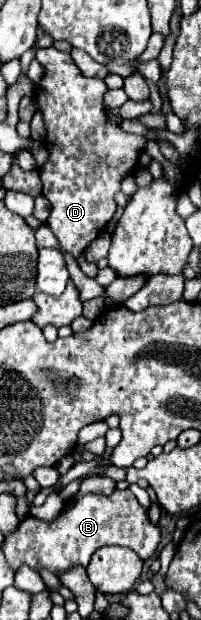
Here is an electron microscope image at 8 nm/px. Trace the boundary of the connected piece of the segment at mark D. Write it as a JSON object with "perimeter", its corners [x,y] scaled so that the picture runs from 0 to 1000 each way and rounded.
{"perimeter":[[[249,74],[189,79],[179,97],[219,106],[219,119],[199,132],[179,132],[169,139],[169,158],[179,158],[169,168],[179,177],[209,181],[229,203],[219,235],[239,242],[239,258],[199,271],[199,290],[209,290],[209,313],[239,319],[259,335],[239,365],[328,406],[348,406],[358,413],[398,413],[567,348],[577,342],[567,316],[597,310],[597,294],[667,277],[687,252],[726,235],[726,223],[637,216],[587,200],[537,194],[537,181],[517,177],[517,148],[537,145],[537,139],[498,126],[428,126],[388,113],[348,87]]]}

